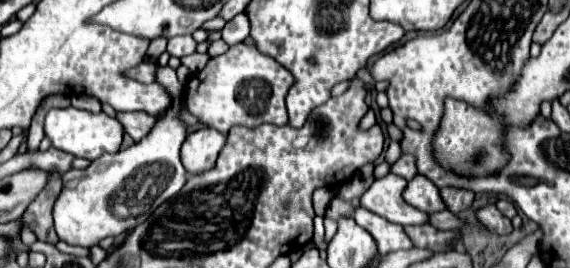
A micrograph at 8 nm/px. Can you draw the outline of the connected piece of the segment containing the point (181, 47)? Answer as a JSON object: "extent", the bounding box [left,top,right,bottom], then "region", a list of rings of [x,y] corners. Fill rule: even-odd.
{"extent":[168,36,196,58],"region":[[[174,36],[168,40],[168,54],[182,58],[182,56],[190,56],[196,52],[196,40],[192,36]]]}

